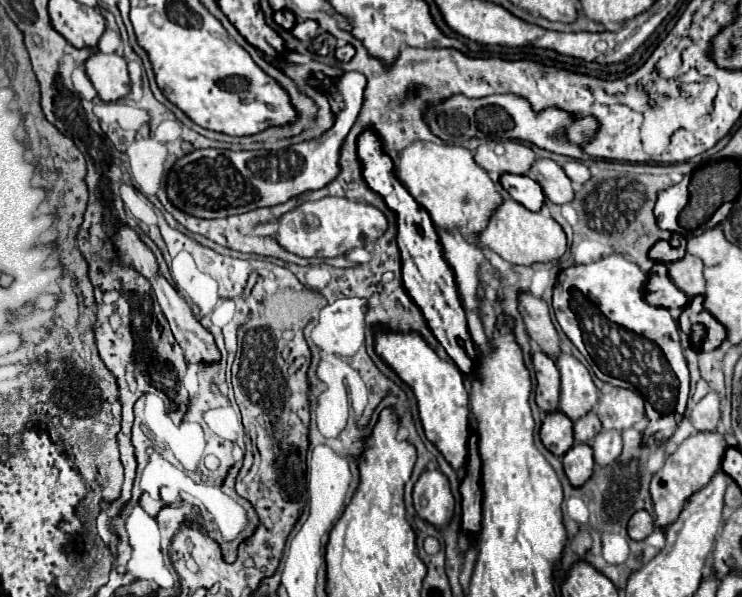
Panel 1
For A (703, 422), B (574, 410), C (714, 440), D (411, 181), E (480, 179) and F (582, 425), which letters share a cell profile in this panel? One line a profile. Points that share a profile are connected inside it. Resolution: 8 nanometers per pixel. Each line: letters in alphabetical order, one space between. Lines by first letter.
A
B
C
D E
F

